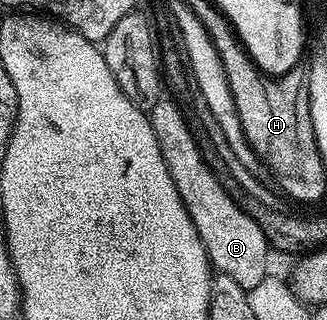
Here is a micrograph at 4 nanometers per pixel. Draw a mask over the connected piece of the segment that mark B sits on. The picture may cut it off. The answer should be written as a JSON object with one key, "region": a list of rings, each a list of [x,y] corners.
{"region":[[[162,97],[157,100],[155,106],[148,108],[147,114],[151,121],[151,129],[155,129],[155,141],[159,141],[159,153],[163,153],[163,161],[167,161],[167,173],[171,173],[171,181],[175,181],[175,189],[179,191],[179,197],[207,249],[214,272],[231,277],[245,292],[255,289],[259,281],[267,278],[268,271],[265,270],[269,267],[271,244],[266,239],[263,229],[259,229],[256,221],[229,196],[227,189],[223,189],[223,185],[215,181],[215,173],[211,173],[207,161],[203,161],[203,153],[199,153],[199,145],[195,145],[195,137],[178,103],[173,102],[172,98]]]}

